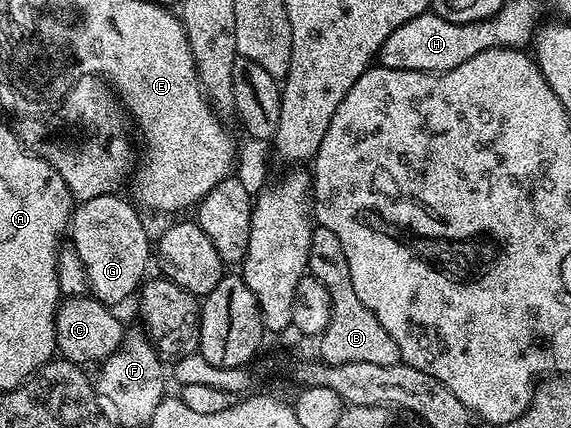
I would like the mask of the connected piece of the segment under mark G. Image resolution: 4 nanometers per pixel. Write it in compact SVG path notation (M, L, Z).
M109 192L78 202L69 226L69 241L77 255L81 255L90 296L112 307L142 286L148 276L147 260L153 257L153 241L147 238L147 229L139 218L140 210L130 200L115 196L114 192Z

